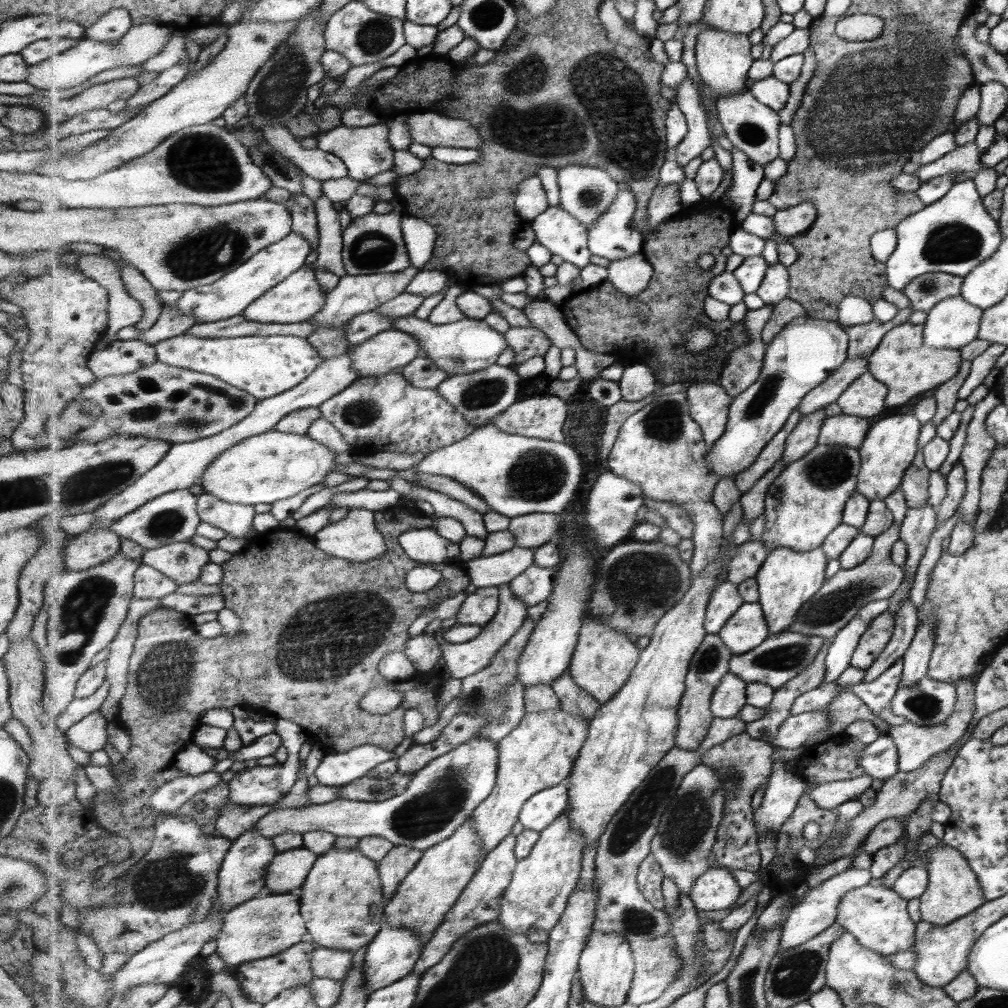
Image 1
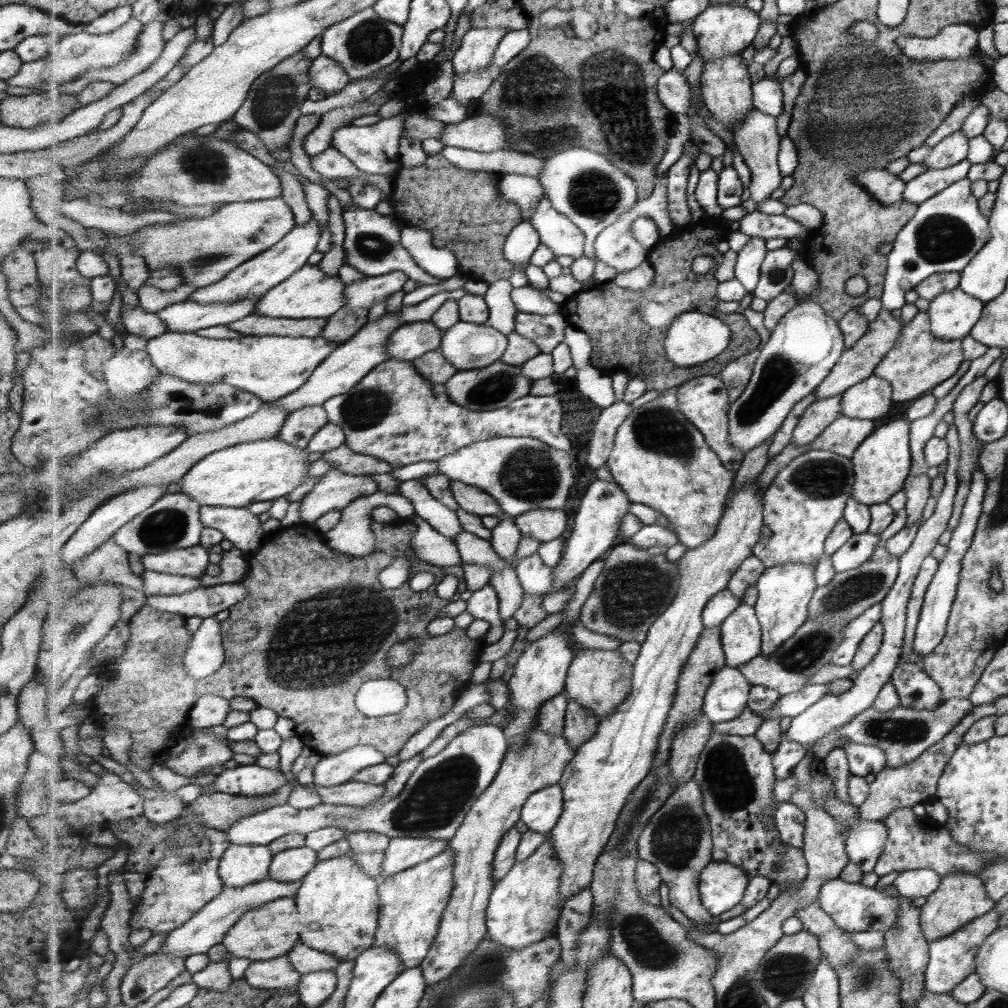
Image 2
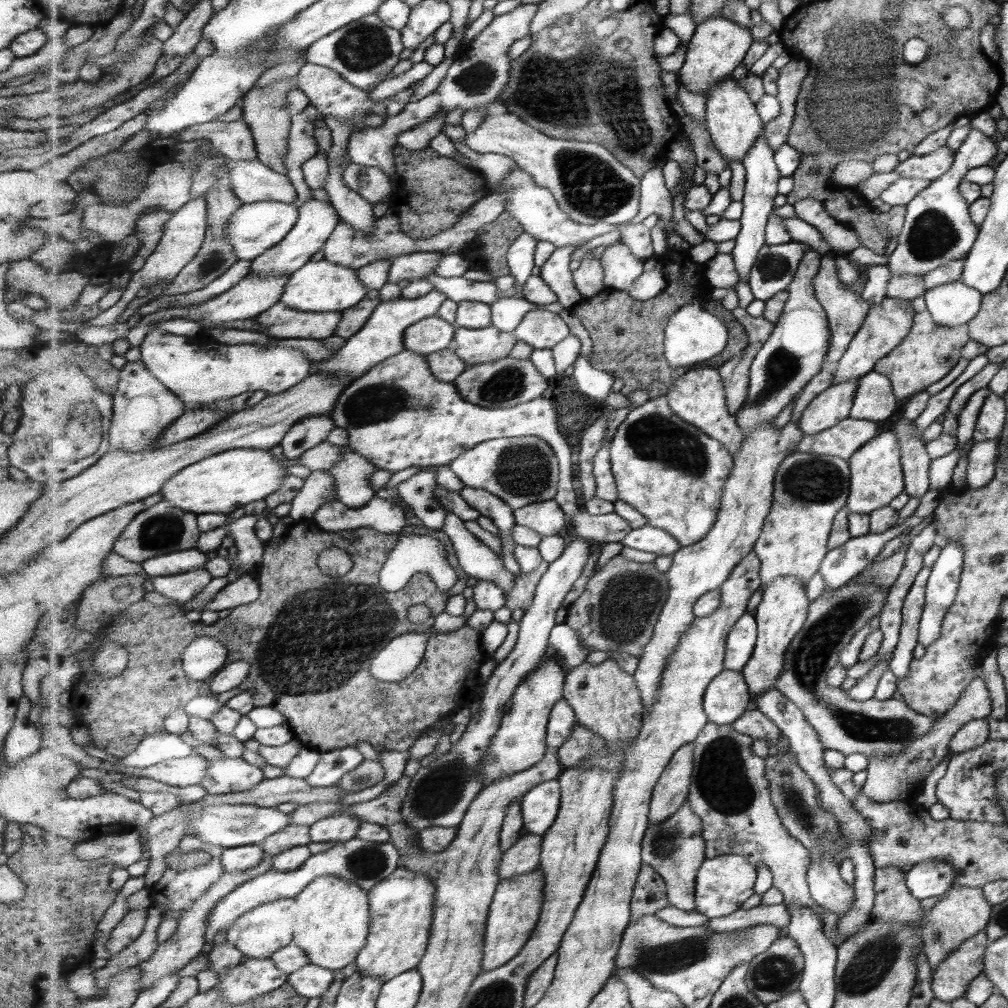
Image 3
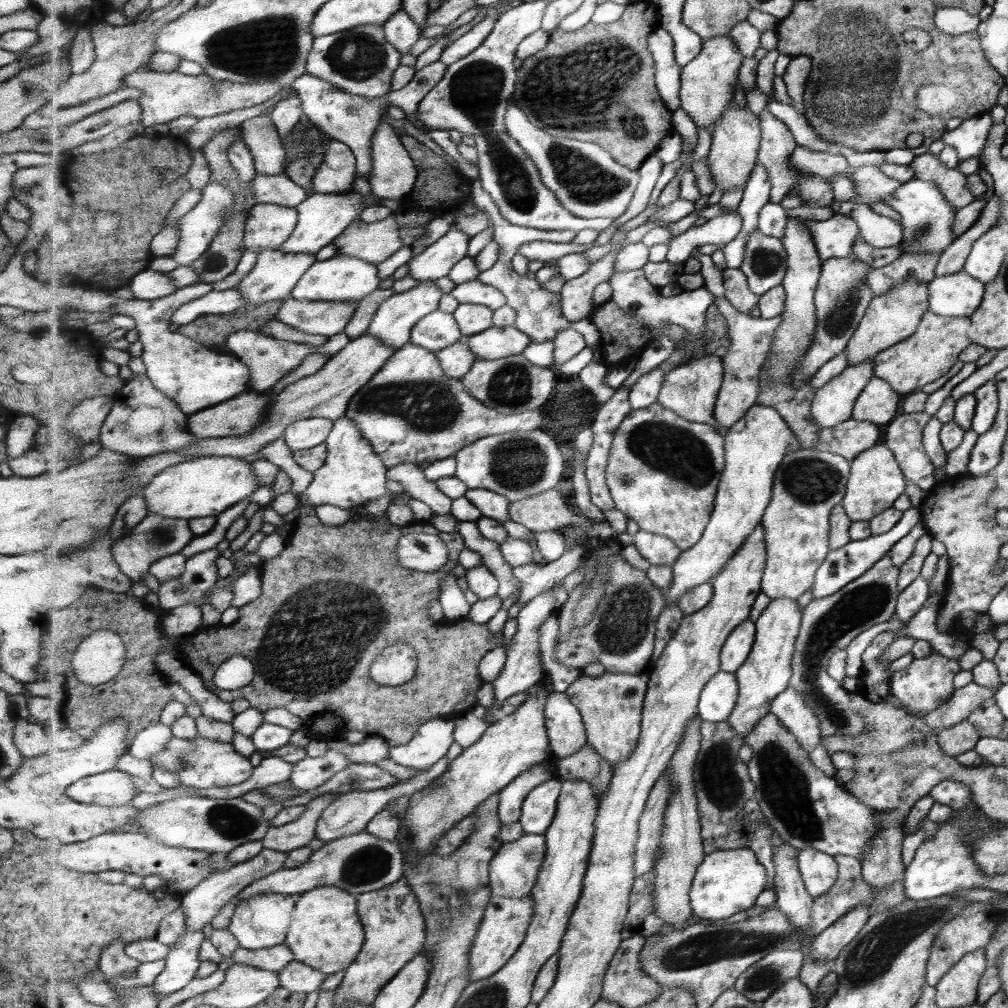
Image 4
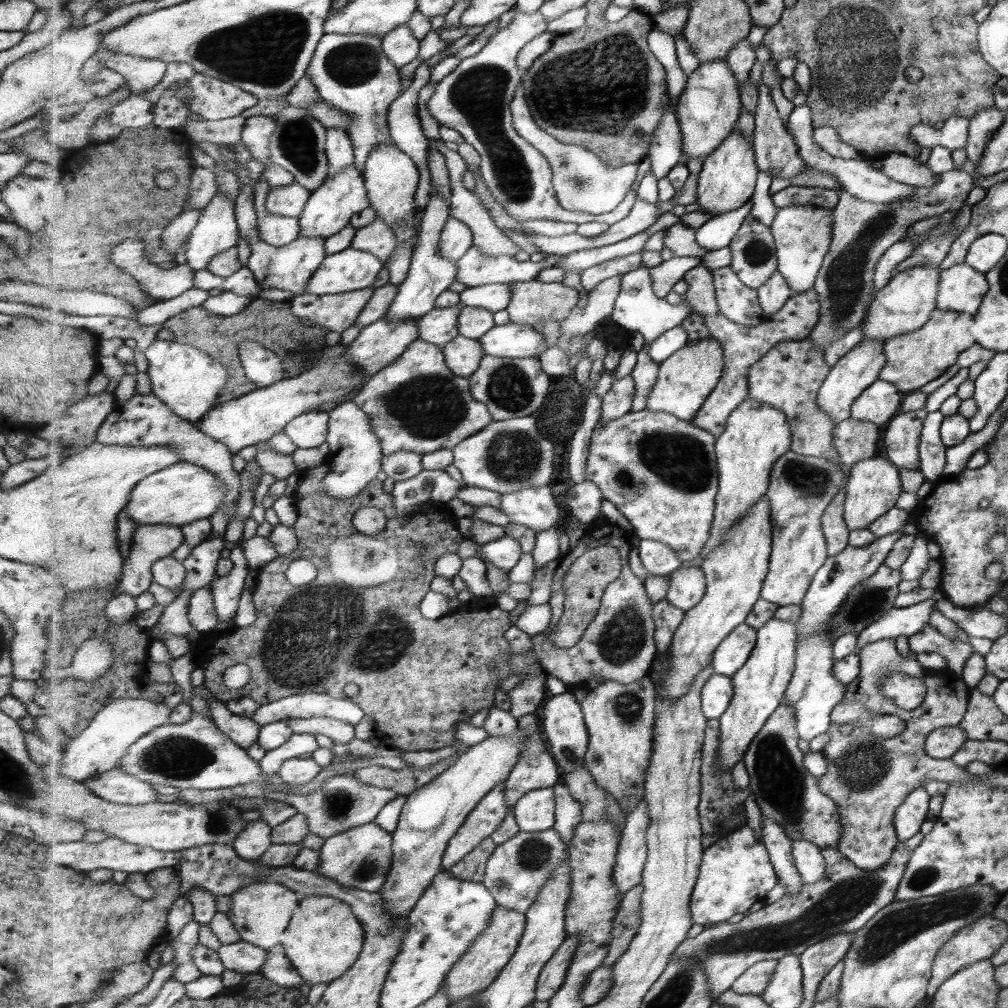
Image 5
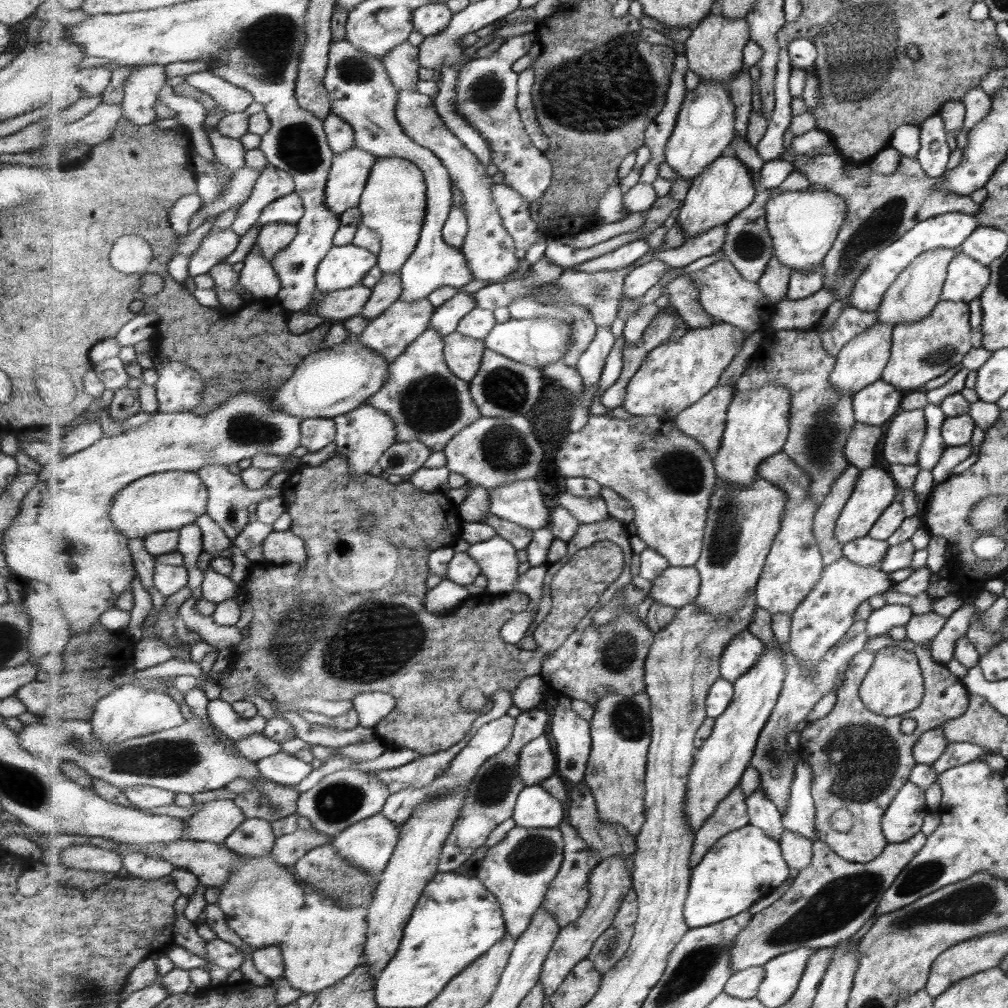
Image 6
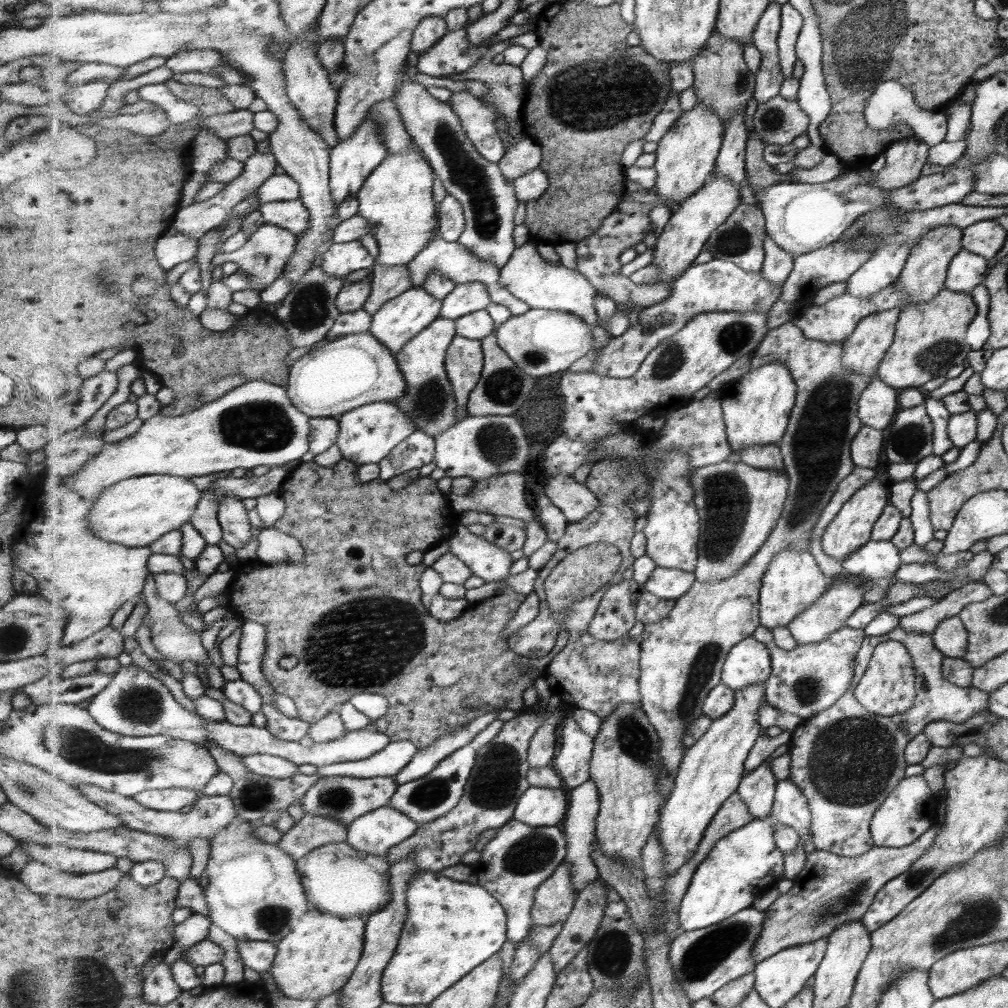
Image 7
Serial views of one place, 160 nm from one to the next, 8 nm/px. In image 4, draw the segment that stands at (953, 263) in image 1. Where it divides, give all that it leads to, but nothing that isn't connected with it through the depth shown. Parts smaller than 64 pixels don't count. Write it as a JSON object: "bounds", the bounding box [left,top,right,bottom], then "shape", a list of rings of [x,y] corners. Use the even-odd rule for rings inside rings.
{"bounds":[881,112,991,253],"shape":[[[989,112],[980,113],[978,116],[962,119],[961,123],[954,129],[940,136],[944,146],[955,149],[959,160],[976,158],[979,151],[984,147],[989,127],[991,126]],[[911,179],[901,183],[891,194],[881,197],[884,202],[901,217],[901,243],[902,253],[939,253],[955,237],[951,235],[951,223],[956,209],[949,204],[945,197],[932,182]]]}

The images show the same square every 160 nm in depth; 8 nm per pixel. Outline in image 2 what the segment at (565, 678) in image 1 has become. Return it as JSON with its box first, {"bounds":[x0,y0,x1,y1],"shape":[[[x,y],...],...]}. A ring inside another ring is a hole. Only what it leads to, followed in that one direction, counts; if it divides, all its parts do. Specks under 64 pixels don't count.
{"bounds":[563,691,600,749],"shape":[[[566,691],[564,692],[564,696],[568,698],[568,707],[566,727],[563,733],[566,739],[570,741],[570,745],[578,749],[596,735],[600,719],[582,706],[573,696],[568,696]]]}

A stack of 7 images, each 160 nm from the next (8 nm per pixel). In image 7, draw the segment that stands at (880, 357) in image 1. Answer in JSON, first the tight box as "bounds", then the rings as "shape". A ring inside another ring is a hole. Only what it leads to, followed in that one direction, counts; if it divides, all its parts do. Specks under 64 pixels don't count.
{"bounds":[876,288,976,388],"shape":[[[943,288],[926,303],[903,305],[895,323],[894,338],[878,364],[876,377],[891,388],[915,388],[928,380],[945,375],[951,366],[966,360],[970,346],[964,341],[967,325],[975,316],[976,306],[968,294]]]}

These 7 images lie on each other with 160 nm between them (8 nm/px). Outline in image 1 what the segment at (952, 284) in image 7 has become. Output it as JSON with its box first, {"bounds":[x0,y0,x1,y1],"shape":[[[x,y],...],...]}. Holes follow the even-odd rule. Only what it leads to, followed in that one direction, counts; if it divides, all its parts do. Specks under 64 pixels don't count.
{"bounds":[924,294,981,350],"shape":[[[960,294],[939,300],[926,313],[924,344],[934,349],[958,350],[976,339],[981,313]]]}

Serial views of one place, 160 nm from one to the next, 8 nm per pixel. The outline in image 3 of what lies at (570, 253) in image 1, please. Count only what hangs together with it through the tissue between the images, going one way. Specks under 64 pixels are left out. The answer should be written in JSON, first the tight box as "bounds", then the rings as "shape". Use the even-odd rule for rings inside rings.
{"bounds":[495,167,617,247],"shape":[[[516,167],[498,184],[495,190],[504,190],[512,186],[512,193],[506,200],[506,212],[510,212],[523,225],[525,231],[533,235],[539,241],[553,242],[556,247],[564,246],[581,246],[594,240],[597,236],[617,230],[616,225],[609,223],[583,224],[573,220],[559,206],[558,200],[554,197],[554,193],[547,188],[539,186],[533,177],[520,168]]]}

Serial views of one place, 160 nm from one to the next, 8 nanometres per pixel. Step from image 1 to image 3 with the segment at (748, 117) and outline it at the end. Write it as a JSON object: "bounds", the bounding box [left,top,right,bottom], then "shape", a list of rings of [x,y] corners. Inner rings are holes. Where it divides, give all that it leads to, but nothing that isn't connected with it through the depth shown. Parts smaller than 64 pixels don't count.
{"bounds":[732,134,782,282],"shape":[[[763,134],[758,138],[754,147],[751,148],[749,154],[743,160],[746,166],[746,189],[744,200],[742,201],[743,211],[740,218],[742,229],[736,239],[737,246],[735,246],[732,255],[741,278],[747,282],[761,249],[767,243],[766,228],[770,216],[774,212],[773,204],[775,204],[775,198],[779,194],[778,184],[782,176],[778,164],[774,159],[775,153],[771,146],[769,146],[766,136]]]}

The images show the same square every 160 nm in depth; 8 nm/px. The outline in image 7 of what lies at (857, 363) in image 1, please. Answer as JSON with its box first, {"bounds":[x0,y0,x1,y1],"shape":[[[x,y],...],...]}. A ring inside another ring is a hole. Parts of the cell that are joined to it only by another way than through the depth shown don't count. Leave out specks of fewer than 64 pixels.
{"bounds":[898,225,961,305],"shape":[[[941,225],[935,227],[927,234],[927,238],[919,240],[919,243],[911,246],[906,261],[900,270],[898,284],[900,291],[906,296],[903,305],[911,303],[926,303],[931,300],[939,290],[944,288],[944,280],[949,261],[961,248],[961,232],[959,227]]]}

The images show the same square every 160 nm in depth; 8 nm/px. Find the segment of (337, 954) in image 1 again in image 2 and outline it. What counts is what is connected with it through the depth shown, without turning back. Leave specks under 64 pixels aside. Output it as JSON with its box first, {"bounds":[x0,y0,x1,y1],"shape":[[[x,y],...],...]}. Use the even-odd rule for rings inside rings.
{"bounds":[288,942,341,974],"shape":[[[299,942],[296,948],[288,953],[291,964],[298,969],[299,973],[309,974],[311,972],[335,972],[341,965],[341,960],[333,955],[317,951],[303,942]]]}

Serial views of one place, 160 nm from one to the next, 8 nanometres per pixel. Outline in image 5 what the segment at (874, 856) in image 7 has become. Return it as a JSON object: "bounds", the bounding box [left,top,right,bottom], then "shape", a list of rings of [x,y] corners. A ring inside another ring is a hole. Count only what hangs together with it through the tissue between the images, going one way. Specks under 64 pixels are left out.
{"bounds":[671,832,922,1001],"shape":[[[917,832],[911,838],[903,842],[897,842],[889,862],[877,871],[867,871],[860,869],[852,861],[847,860],[846,856],[838,851],[835,847],[822,848],[823,856],[826,860],[825,876],[818,883],[805,883],[803,890],[799,894],[785,894],[781,899],[771,904],[764,904],[759,911],[752,915],[739,917],[733,924],[729,922],[715,924],[715,926],[706,926],[705,930],[695,938],[687,938],[683,942],[671,962],[691,958],[691,962],[701,964],[706,968],[707,980],[710,981],[711,999],[714,1001],[723,996],[725,992],[730,991],[735,982],[746,972],[748,968],[759,962],[771,959],[783,959],[789,954],[796,956],[803,955],[807,948],[826,940],[827,938],[839,935],[841,932],[855,932],[873,917],[878,911],[882,911],[891,901],[894,900],[898,884],[902,878],[903,871],[906,869],[905,863],[909,860],[912,850],[921,842],[922,834]]]}

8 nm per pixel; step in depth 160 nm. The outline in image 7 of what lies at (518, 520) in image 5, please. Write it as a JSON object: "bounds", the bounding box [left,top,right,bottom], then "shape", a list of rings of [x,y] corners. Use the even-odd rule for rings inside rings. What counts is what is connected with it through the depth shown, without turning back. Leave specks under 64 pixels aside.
{"bounds":[448,473,539,521],"shape":[[[509,473],[489,480],[477,481],[467,496],[452,493],[448,498],[457,513],[480,511],[495,516],[504,516],[535,521],[539,518],[537,508],[531,508],[525,498],[525,478],[521,474]]]}

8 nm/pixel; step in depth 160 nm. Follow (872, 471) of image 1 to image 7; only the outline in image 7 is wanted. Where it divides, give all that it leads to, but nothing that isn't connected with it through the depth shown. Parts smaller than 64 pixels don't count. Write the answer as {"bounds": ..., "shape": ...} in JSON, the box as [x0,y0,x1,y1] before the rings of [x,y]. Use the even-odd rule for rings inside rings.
{"bounds":[823,479,890,563],"shape":[[[872,479],[842,505],[835,521],[831,523],[823,537],[823,550],[836,558],[841,563],[851,552],[857,551],[862,544],[869,540],[869,532],[873,530],[874,523],[882,515],[882,509],[886,507],[890,500],[890,489],[888,483],[879,482]]]}

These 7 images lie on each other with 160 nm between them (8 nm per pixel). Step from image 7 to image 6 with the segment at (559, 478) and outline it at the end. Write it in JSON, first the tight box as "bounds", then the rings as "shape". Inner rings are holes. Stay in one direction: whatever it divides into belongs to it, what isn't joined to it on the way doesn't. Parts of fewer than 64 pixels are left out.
{"bounds":[558,488,610,524],"shape":[[[565,488],[559,495],[558,503],[583,524],[596,523],[610,518],[609,512],[607,512],[607,504],[605,504],[605,500],[601,496],[595,498],[595,500],[593,498],[587,500],[587,498],[573,496]]]}

